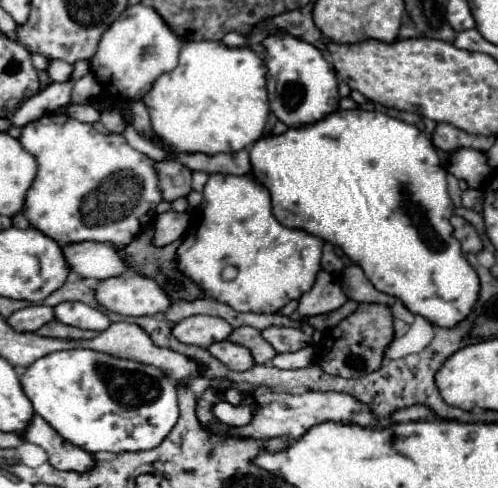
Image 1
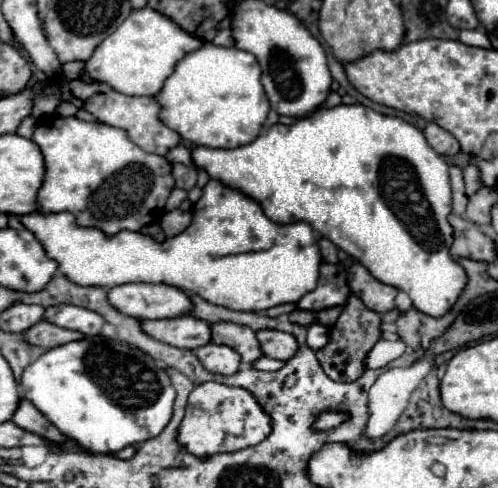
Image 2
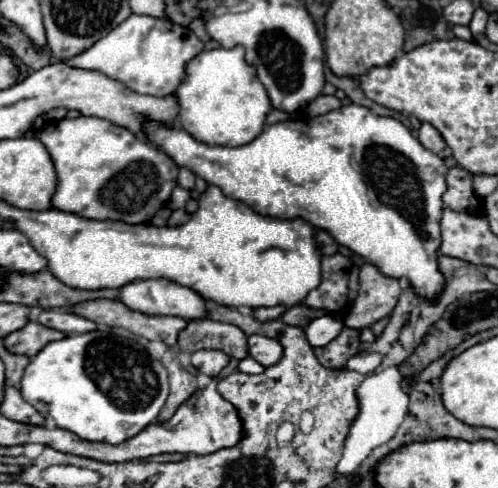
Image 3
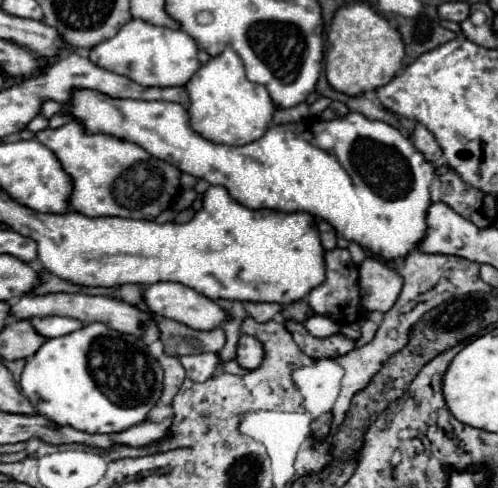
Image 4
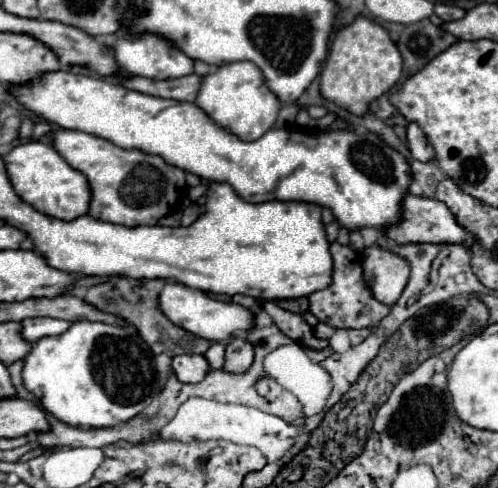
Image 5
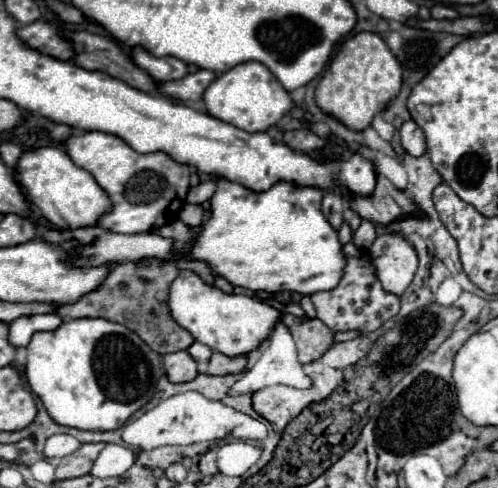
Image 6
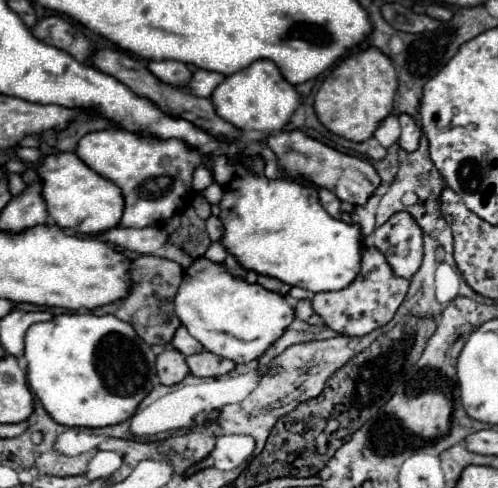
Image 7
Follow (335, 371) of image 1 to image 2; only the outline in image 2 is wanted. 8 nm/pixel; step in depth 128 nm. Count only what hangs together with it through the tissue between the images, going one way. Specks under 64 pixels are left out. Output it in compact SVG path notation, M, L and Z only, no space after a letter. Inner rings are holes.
M356 294L348 296L348 302L342 308L342 314L338 316L336 324L332 326L330 342L316 352L318 362L322 364L324 372L338 382L352 382L358 380L364 372L364 358L370 352L370 348L380 340L380 316L372 310L368 310L362 300Z

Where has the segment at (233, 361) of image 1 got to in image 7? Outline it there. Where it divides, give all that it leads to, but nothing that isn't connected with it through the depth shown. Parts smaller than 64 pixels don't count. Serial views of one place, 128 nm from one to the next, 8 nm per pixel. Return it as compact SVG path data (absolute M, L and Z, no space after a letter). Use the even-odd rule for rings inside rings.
M166 348L162 354L158 354L156 358L156 372L160 378L160 384L172 386L184 380L184 376L188 374L188 364L186 364L186 356L180 354L176 348Z

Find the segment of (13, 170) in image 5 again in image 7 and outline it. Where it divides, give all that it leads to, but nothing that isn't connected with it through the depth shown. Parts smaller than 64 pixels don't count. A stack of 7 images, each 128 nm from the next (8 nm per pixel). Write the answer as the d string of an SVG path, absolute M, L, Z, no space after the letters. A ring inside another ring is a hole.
M62 152L62 154L52 154L44 160L44 164L38 168L38 178L42 180L42 194L48 204L48 216L64 230L76 230L78 234L88 234L96 236L98 232L112 230L120 224L120 216L124 214L124 196L112 180L102 178L96 174L92 168L88 168L74 152Z

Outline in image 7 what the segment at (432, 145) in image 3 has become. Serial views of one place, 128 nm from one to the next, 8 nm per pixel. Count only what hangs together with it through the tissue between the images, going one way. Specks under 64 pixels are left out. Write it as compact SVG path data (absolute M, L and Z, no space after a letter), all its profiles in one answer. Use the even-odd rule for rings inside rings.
M398 114L398 122L402 126L402 134L400 134L400 146L406 152L414 152L418 148L418 140L420 140L420 128L414 122L414 118L410 114Z

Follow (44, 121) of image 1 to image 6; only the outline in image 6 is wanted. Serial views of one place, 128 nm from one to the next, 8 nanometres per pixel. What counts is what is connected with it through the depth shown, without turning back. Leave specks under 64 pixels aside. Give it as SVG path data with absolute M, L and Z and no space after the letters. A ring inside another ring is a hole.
M106 132L76 134L66 142L66 152L76 166L94 176L112 198L112 212L100 218L100 228L120 234L156 232L164 224L170 224L186 202L190 190L190 166L172 160L166 152L140 154L122 138Z

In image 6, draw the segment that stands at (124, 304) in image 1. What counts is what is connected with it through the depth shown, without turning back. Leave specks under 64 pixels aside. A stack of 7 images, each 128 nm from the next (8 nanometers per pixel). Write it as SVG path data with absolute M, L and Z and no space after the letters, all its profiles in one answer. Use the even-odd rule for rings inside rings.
M180 270L178 278L170 286L168 306L172 318L182 328L186 328L194 336L194 340L230 358L244 356L256 350L260 346L260 340L266 340L280 322L280 310L264 304L264 300L260 300L258 296L252 298L242 294L224 294L220 288L206 284L192 270Z

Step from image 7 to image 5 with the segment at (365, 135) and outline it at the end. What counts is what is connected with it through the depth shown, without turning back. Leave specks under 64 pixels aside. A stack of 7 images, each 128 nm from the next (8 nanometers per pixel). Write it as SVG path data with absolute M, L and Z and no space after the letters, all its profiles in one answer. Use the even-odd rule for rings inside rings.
M358 16L350 26L342 28L332 46L320 74L320 94L324 100L348 110L354 116L364 116L372 100L386 94L402 76L402 56L388 32L372 20Z

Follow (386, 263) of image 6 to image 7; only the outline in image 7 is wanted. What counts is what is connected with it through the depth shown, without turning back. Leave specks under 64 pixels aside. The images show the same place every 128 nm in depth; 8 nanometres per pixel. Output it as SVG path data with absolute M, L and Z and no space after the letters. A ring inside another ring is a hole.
M396 212L378 226L370 244L386 256L396 276L410 278L422 264L422 228L408 212Z

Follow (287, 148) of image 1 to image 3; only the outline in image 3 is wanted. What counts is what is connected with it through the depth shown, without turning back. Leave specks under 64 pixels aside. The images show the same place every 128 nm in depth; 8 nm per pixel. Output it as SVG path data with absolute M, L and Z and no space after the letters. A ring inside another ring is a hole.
M350 104L316 118L272 124L256 140L238 148L208 146L186 130L156 120L146 120L142 132L158 150L172 156L178 166L186 166L208 184L220 186L228 198L248 204L254 212L284 220L304 218L312 226L328 230L338 244L372 262L384 276L406 278L418 296L434 300L442 292L444 276L438 270L436 258L448 168L442 158L428 152L402 122L376 116L364 106Z

